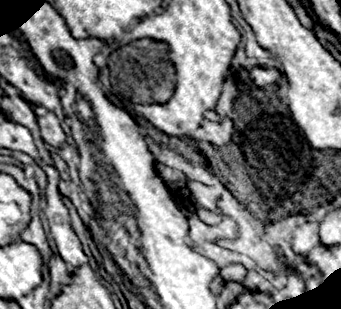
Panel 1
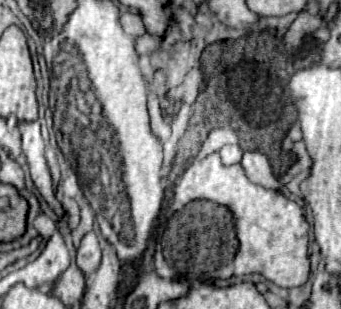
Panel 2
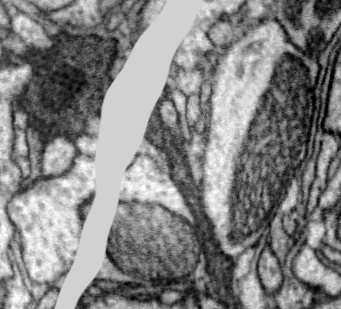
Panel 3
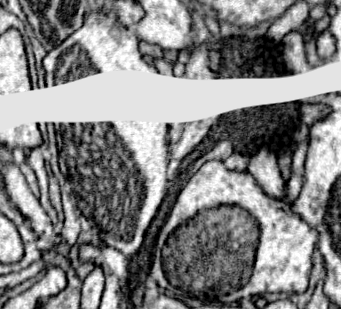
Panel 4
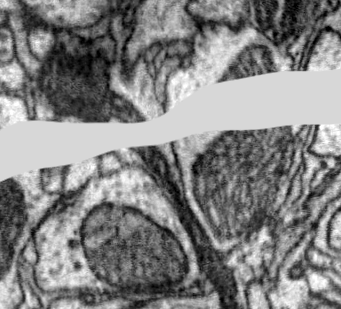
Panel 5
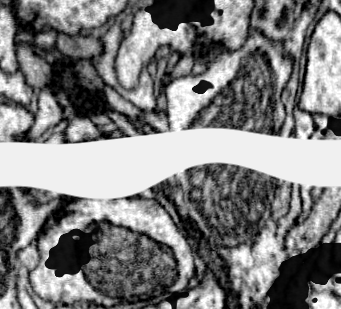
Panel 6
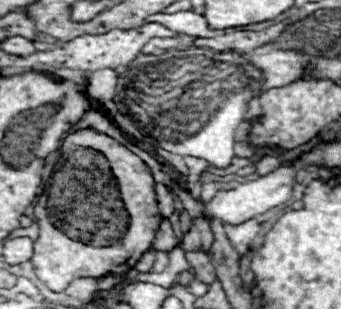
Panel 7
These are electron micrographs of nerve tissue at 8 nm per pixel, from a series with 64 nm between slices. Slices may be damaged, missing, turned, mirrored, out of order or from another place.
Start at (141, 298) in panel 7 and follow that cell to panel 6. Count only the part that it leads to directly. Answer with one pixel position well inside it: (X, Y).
(50, 113)

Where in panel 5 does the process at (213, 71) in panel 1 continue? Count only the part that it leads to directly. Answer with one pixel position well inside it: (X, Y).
(63, 266)

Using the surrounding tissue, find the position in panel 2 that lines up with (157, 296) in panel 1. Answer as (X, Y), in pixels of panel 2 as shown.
(75, 49)

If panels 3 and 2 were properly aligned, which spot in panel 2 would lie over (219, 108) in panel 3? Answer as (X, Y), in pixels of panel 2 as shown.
(143, 99)

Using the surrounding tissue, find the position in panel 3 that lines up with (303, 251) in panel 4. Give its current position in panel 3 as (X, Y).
(27, 231)

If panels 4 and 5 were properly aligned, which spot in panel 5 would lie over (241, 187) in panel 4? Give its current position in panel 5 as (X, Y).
(105, 193)

